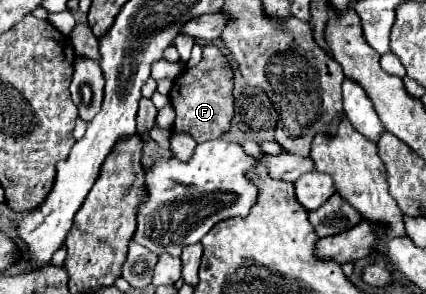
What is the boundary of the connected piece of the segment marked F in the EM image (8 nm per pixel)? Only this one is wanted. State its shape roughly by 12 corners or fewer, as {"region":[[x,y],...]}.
{"region":[[210,44],[172,86],[174,132],[228,132],[232,68]]}

